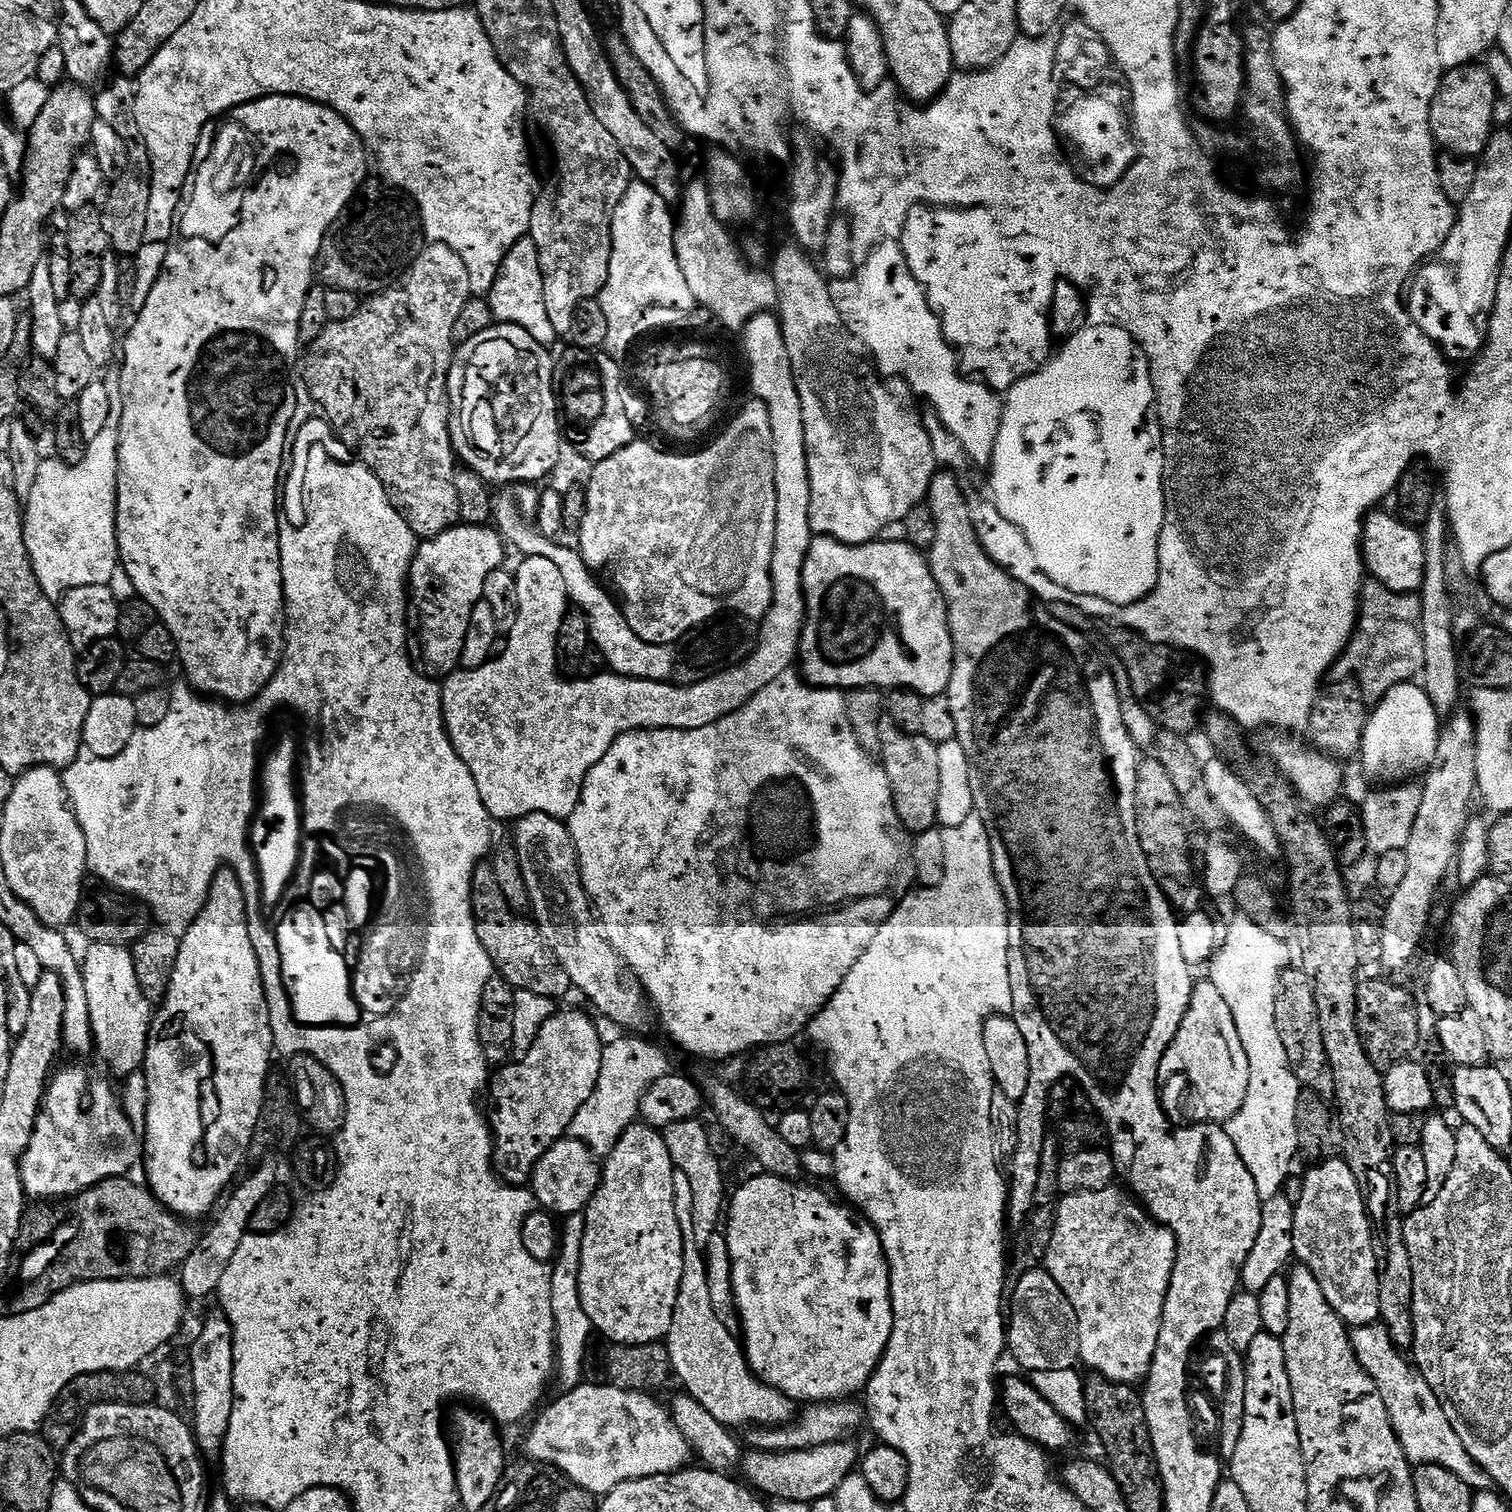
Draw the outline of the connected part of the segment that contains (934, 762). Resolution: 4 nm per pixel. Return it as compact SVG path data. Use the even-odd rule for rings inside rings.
M885 719L880 723L879 759L894 798L894 810L900 825L909 834L919 834L937 827L938 814L938 745L926 737L903 732L898 725ZM884 759L884 760L883 760Z

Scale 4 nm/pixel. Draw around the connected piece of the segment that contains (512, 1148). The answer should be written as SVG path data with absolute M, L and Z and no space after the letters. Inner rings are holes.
M557 1011L546 1022L546 1026L542 1026L542 1030L538 1034L538 1038L534 1042L532 1049L524 1056L519 1057L515 1062L508 1062L499 1069L500 1072L491 1077L490 1087L487 1089L486 1096L492 1099L492 1116L490 1112L490 1127L492 1130L492 1163L495 1167L497 1176L509 1186L524 1186L529 1183L532 1177L532 1171L536 1168L536 1163L542 1158L542 1154L546 1154L546 1150L550 1150L550 1146L554 1146L557 1140L565 1139L570 1122L574 1118L574 1114L578 1114L578 1110L586 1102L586 1098L590 1098L590 1094L594 1094L594 1086L598 1082L598 1074L602 1066L602 1039L600 1040L600 1032L596 1029L596 1024L584 1012L564 1012Z

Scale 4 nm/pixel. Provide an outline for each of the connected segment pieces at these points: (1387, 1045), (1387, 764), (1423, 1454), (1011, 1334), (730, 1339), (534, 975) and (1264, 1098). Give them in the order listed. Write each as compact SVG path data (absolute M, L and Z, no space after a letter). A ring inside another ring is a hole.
M1364 980L1356 985L1356 1026L1358 1034L1364 1043L1364 1053L1370 1058L1375 1068L1387 1070L1395 1064L1407 1061L1415 1043L1418 1042L1418 1028L1421 1024L1416 1018L1416 1004L1412 996L1404 988L1391 984L1388 980Z
M1419 683L1395 684L1385 696L1380 697L1367 717L1358 763L1370 779L1381 780L1381 785L1395 786L1411 781L1427 772L1432 765L1441 727L1441 717Z
M1383 1323L1359 1325L1351 1331L1350 1339L1356 1360L1370 1374L1382 1396L1396 1439L1409 1463L1442 1466L1443 1469L1456 1474L1474 1492L1489 1491L1493 1487L1489 1475L1474 1462L1462 1446L1462 1440L1449 1424L1437 1395L1419 1369L1413 1368L1409 1361L1406 1362L1403 1357L1405 1355L1396 1347Z
M1036 1267L1032 1272L1025 1274L1020 1282L1013 1287L1010 1292L1010 1308L1012 1304L1012 1316L1010 1312L1010 1319L1006 1324L1006 1348L1012 1356L1021 1364L1022 1367L1028 1368L1029 1373L1036 1371L1046 1371L1046 1370L1066 1370L1067 1368L1075 1369L1077 1367L1078 1361L1080 1359L1080 1339L1078 1338L1078 1318L1074 1314L1074 1306L1070 1306L1070 1302L1066 1298L1066 1294L1058 1286L1058 1282L1054 1282L1054 1278L1049 1274L1047 1270L1043 1267Z
M676 1170L674 1198L678 1226L682 1226L684 1239L683 1268L670 1330L664 1339L673 1375L684 1386L683 1391L694 1398L704 1410L709 1411L724 1427L776 1427L787 1424L797 1413L795 1401L757 1379L744 1356L743 1345L735 1333L726 1330L722 1322L715 1317L706 1277L705 1255L702 1246L693 1240L694 1218L692 1203L689 1202L688 1196L693 1196L690 1182L687 1181L686 1174Z
M480 862L472 869L471 905L478 942L482 942L486 954L492 959L493 969L513 990L553 998L561 998L573 991L570 978L562 970L558 958L548 949L540 929L531 919L520 920L524 918L518 918L502 898L491 863Z
M1236 918L1224 936L1224 945L1221 943L1215 949L1210 960L1210 979L1218 986L1218 994L1226 998L1230 1014L1234 1014L1234 1026L1238 1026L1238 1038L1242 1038L1242 1050L1246 1050L1250 1066L1244 1104L1238 1114L1227 1121L1226 1131L1242 1162L1246 1162L1250 1178L1254 1178L1261 1202L1281 1193L1292 1159L1298 1156L1296 1107L1302 1085L1288 1065L1286 1048L1282 1046L1282 1038L1278 1038L1274 1018L1276 985L1280 983L1281 972L1290 964L1284 943L1281 937L1266 934L1266 930L1250 921Z

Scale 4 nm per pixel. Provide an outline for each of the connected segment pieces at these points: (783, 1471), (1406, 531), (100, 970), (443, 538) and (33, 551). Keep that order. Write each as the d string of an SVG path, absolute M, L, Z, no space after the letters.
M845 1438L833 1444L797 1452L752 1450L743 1457L742 1469L744 1468L745 1478L749 1480L747 1483L757 1493L763 1494L765 1497L772 1496L773 1501L797 1500L803 1504L811 1504L813 1500L832 1496L836 1487L857 1467L858 1452L856 1456L856 1448L851 1444L852 1442L851 1439Z
M1380 511L1367 513L1362 525L1362 563L1367 575L1380 584L1387 584L1390 592L1415 593L1424 583L1424 541L1421 533L1395 515L1387 516Z
M92 944L89 949L89 952L82 956L82 967L86 986L86 1002L90 1006L94 1048L95 1051L100 1051L101 1058L108 1063L108 1068L114 1075L127 1076L124 1082L124 1096L122 1092L122 1104L131 1117L140 1120L143 1119L145 1106L148 1103L148 1087L141 1068L148 1049L148 1030L152 1026L154 1008L142 994L142 988L138 986L138 978L134 974L132 953L128 948Z
M457 523L455 528L447 528L442 534L425 539L416 549L412 568L408 571L407 591L410 593L410 608L416 611L416 628L420 633L414 636L414 656L425 673L451 674L460 664L460 650L468 633L468 619L472 610L481 603L486 586L486 578L504 561L504 544L491 526L483 524Z
M115 419L108 420L103 430L98 434L97 438L89 441L88 447L85 449L84 456L76 463L69 464L58 458L41 459L34 478L32 490L29 496L24 500L24 526L23 540L26 542L27 554L31 560L32 569L35 577L38 578L38 584L49 599L61 599L65 592L80 588L82 586L107 586L116 567L119 567L119 552L117 550L117 534L116 534L116 500L117 500L117 444L116 438L119 432L119 423Z

